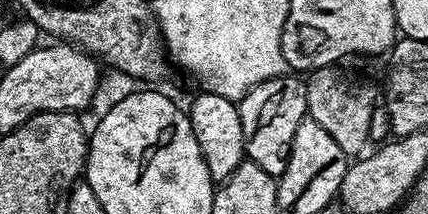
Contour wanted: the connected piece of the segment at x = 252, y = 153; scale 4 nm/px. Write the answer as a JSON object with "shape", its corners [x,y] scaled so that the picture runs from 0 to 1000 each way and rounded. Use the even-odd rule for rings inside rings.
{"shape":[[[668,341],[596,397],[558,467],[568,659],[579,757],[605,771],[605,790],[654,827],[671,790],[680,715],[680,659],[689,603],[717,547],[715,374],[685,341]]]}

